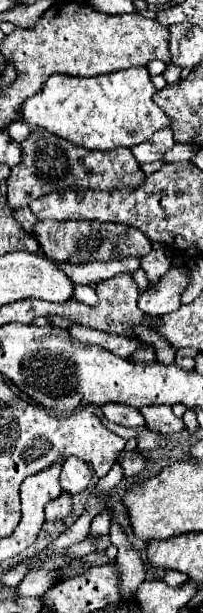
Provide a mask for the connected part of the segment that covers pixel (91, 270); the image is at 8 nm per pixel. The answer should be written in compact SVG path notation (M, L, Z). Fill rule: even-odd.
M114 259L114 263L88 263L82 267L74 267L70 263L58 263L66 275L70 275L80 285L96 285L100 281L112 279L120 273L134 273L140 267L140 259Z

